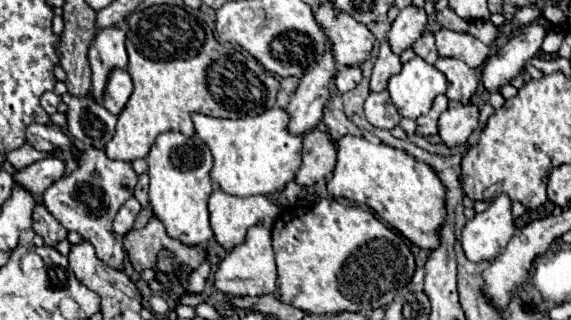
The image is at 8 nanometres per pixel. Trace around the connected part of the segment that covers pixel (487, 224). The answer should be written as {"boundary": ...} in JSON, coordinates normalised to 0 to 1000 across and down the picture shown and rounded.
{"boundary":[[[877,606],[849,663],[832,669],[832,681],[814,700],[807,731],[811,788],[825,819],[863,813],[888,775],[898,719],[895,625],[888,606]]]}

